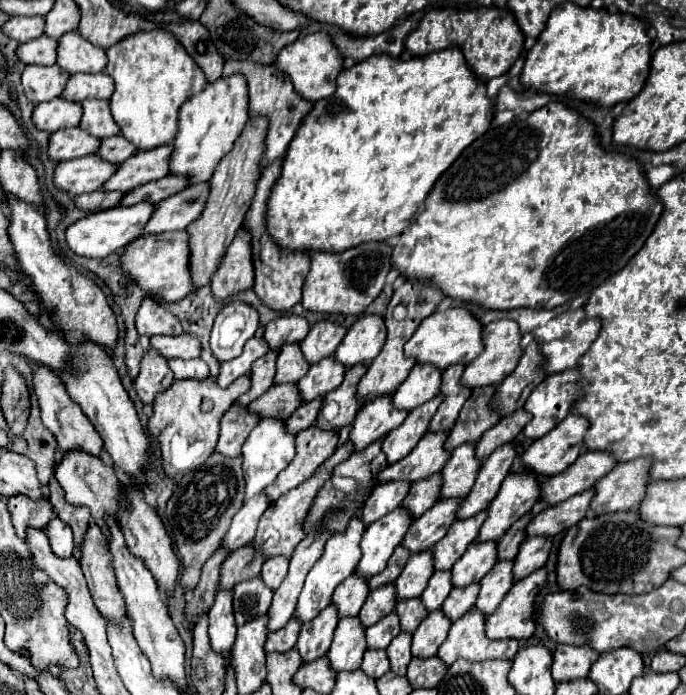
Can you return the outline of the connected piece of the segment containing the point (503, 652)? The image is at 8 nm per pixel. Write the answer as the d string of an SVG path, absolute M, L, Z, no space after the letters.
M471 608L465 616L451 624L445 642L439 646L437 658L451 666L455 660L513 660L519 650L517 640L489 640L483 624L485 616Z

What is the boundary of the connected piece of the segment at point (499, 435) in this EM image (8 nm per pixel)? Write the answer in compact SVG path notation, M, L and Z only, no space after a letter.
M517 410L511 416L505 416L499 420L499 424L495 424L493 428L489 428L481 440L475 444L475 456L479 460L483 460L485 456L489 456L491 452L495 452L495 448L513 442L515 436L523 430L523 424L527 424L531 420L531 414L527 414L525 410Z

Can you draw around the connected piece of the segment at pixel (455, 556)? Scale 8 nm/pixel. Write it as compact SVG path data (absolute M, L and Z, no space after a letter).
M483 510L483 512L475 514L473 518L457 520L451 524L447 534L431 548L435 570L443 570L443 572L451 570L455 560L459 560L459 556L463 556L467 546L477 538L477 532L479 532L485 516L487 516L487 512Z

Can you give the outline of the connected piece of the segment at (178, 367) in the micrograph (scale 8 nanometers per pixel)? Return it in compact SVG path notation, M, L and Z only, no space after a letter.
M171 358L169 360L169 368L175 374L175 380L205 380L209 378L209 368L201 358L193 358L193 360L179 360L179 358Z

